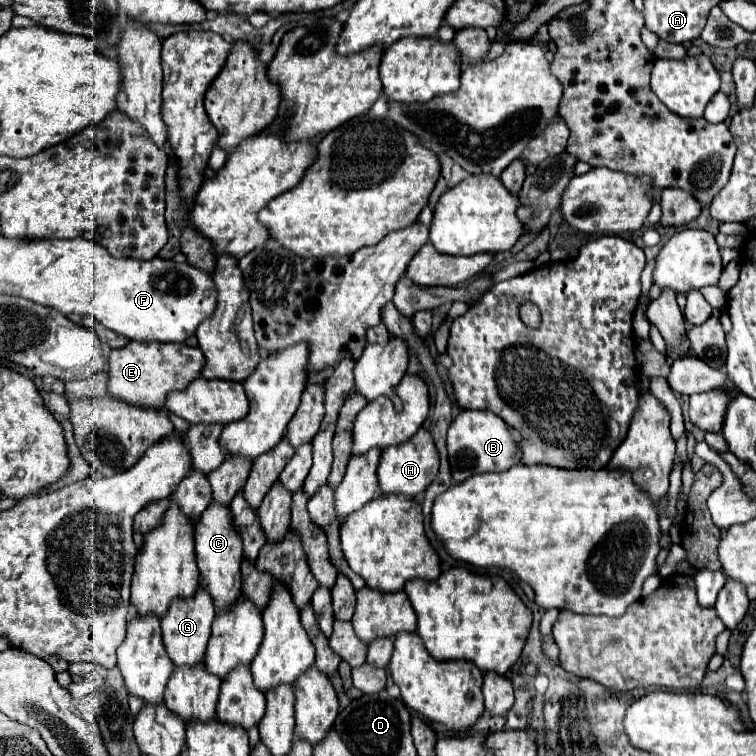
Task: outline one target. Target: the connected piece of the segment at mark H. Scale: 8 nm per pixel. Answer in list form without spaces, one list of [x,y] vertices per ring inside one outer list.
[[[421,428],[411,440],[383,450],[381,464],[377,468],[377,476],[379,476],[379,486],[381,486],[383,494],[417,496],[433,482],[433,478],[437,476],[437,470],[439,470],[439,452],[435,448],[433,436],[427,428]]]

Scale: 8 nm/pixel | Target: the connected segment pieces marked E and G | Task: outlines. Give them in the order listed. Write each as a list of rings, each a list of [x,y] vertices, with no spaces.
[[[129,342],[123,348],[111,350],[109,354],[109,394],[131,404],[163,408],[165,398],[171,390],[183,390],[189,382],[199,378],[205,358],[199,346],[187,344],[155,344],[147,346],[145,342]]]
[[[199,584],[199,590],[191,598],[175,598],[169,606],[169,612],[161,620],[163,642],[169,652],[173,664],[197,664],[203,660],[207,650],[207,642],[211,636],[211,622],[215,618],[215,606],[211,604],[211,596],[207,594],[205,584]]]

